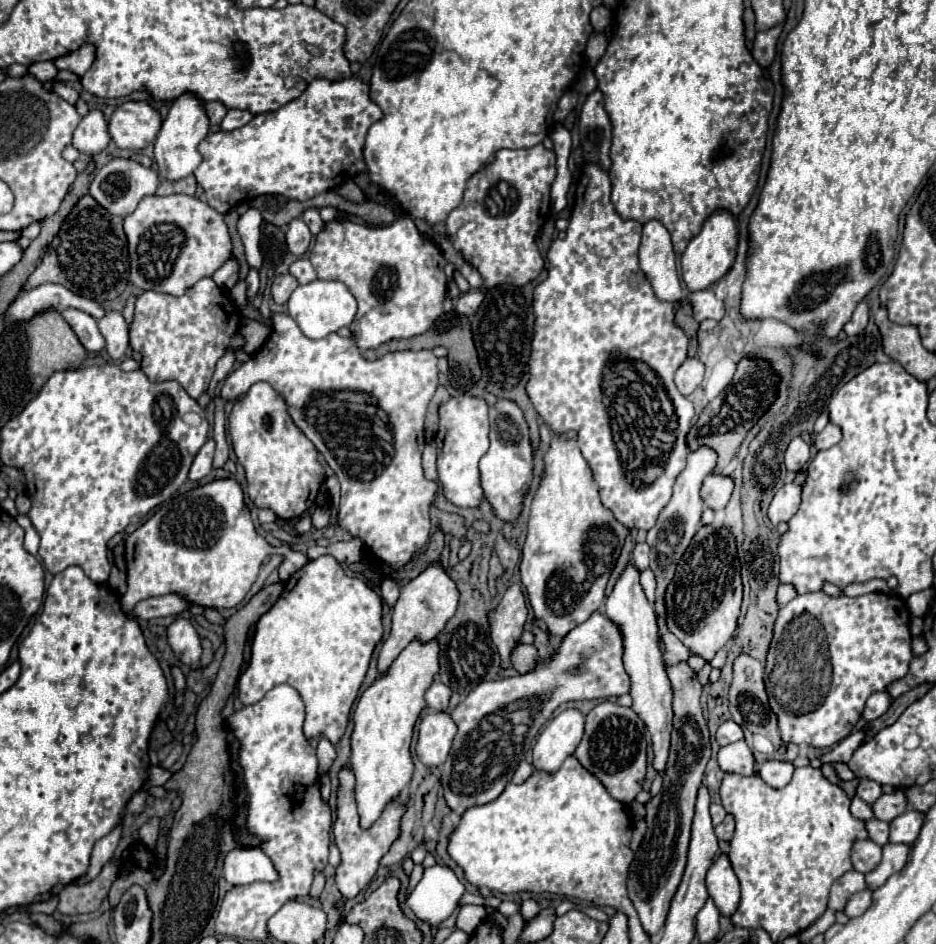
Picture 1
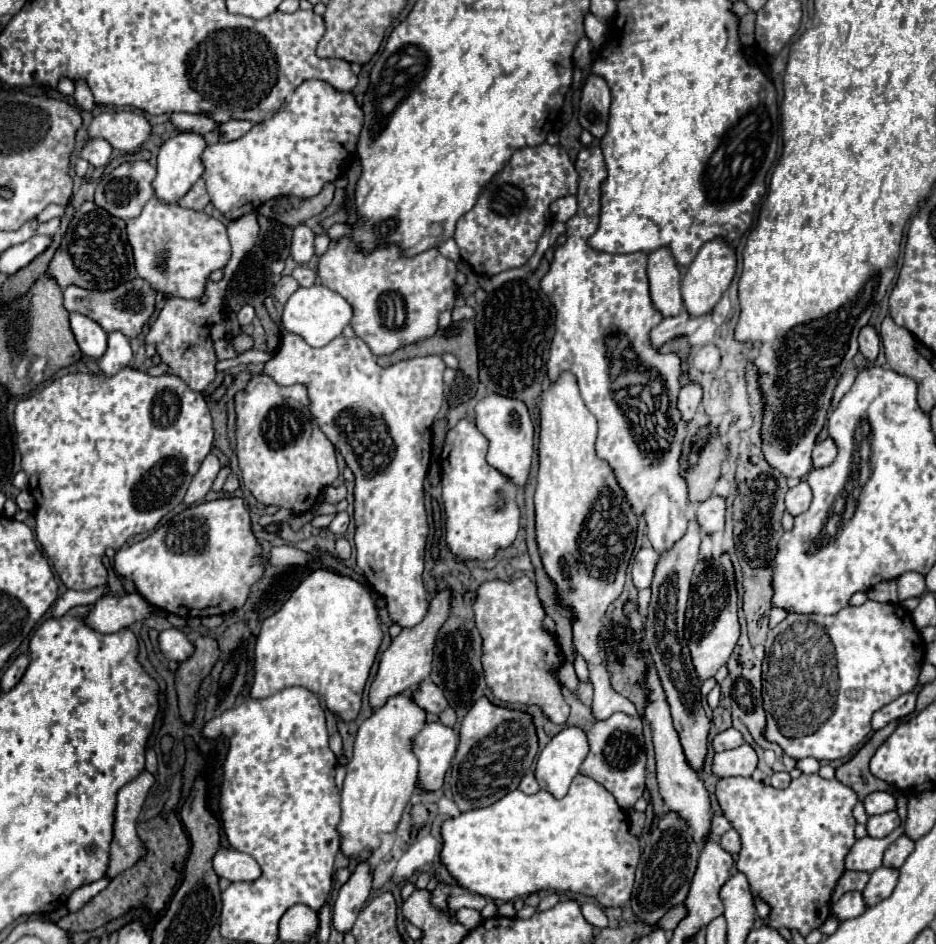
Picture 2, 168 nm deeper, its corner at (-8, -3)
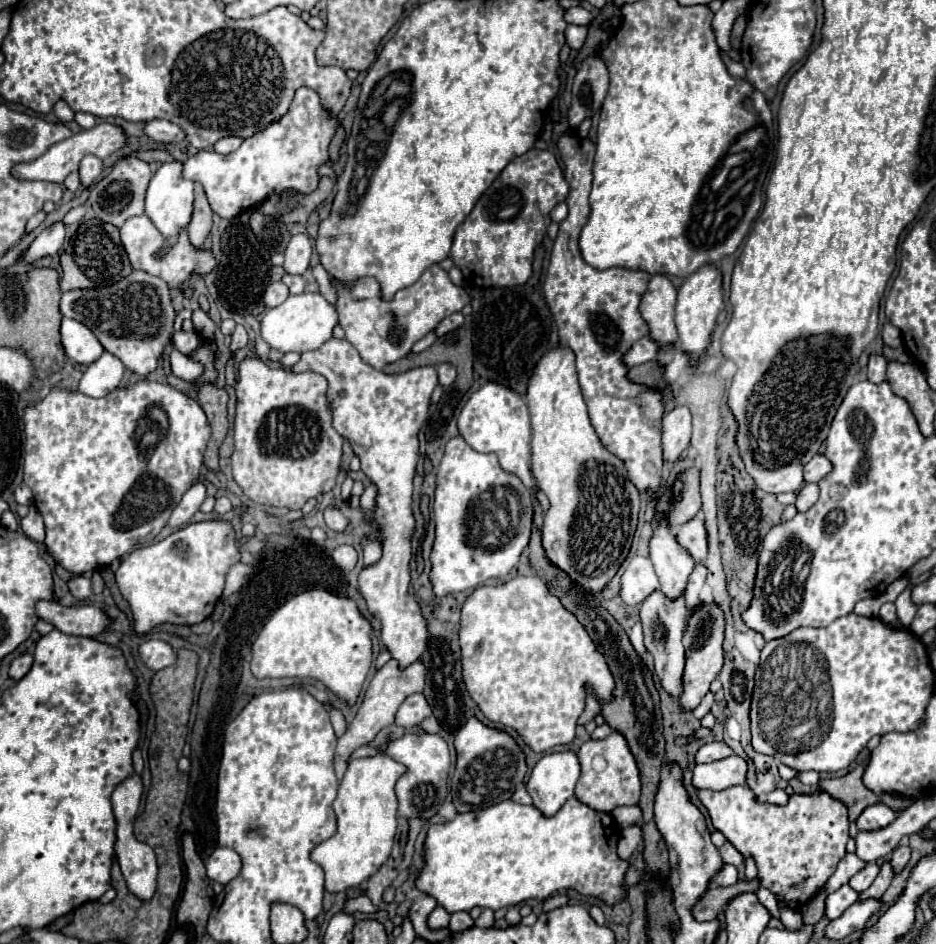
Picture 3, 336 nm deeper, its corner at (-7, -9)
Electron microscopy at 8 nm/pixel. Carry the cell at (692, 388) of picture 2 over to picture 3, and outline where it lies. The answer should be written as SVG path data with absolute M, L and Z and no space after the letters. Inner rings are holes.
M674 407L664 419L662 419L662 449L664 449L664 461L678 461L680 455L686 451L690 443L690 431L692 431L692 415L686 407Z

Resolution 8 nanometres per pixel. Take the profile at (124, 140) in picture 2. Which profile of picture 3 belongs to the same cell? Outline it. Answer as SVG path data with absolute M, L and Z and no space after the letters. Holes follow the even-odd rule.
M100 123L88 131L80 131L60 143L54 143L44 155L40 155L36 161L26 161L26 163L16 163L12 167L12 175L20 181L52 181L52 183L64 183L64 179L72 173L78 171L78 163L86 155L96 155L100 159L106 159L110 153L118 151L124 145L124 131L118 125L110 123Z

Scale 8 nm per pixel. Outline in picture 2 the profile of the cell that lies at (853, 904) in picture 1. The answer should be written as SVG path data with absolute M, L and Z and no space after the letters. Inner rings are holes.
M853 891L853 893L845 893L835 905L833 905L833 913L847 921L847 919L855 919L859 915L863 915L867 909L867 903L863 899L863 895L859 891Z

